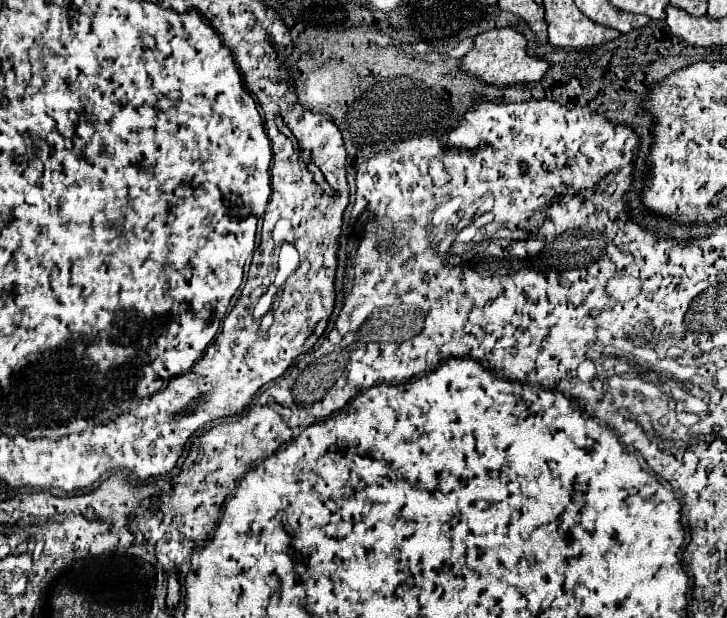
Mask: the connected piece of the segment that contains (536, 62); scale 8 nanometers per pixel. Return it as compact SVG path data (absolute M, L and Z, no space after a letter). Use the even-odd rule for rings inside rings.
M499 28L483 32L475 38L473 50L463 56L461 70L481 78L487 84L495 86L511 86L511 84L525 84L525 82L539 82L551 64L541 56L531 56L527 52L527 38L517 32L515 28Z

